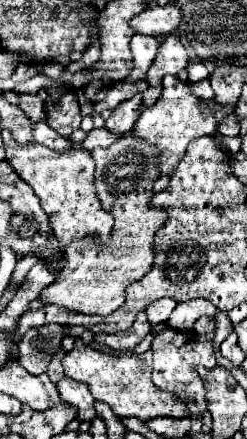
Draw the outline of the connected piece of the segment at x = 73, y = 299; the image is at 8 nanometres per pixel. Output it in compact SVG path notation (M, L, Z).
M132 132L132 134L126 134L120 140L116 140L112 146L96 148L90 154L96 160L98 198L100 198L104 210L108 210L116 220L114 230L112 230L112 246L98 244L98 242L94 242L90 238L70 242L66 246L64 270L56 276L54 284L50 284L48 288L42 290L40 296L42 296L42 300L46 304L68 306L68 310L82 312L82 314L108 316L108 314L112 314L114 310L118 310L124 304L126 288L132 282L138 282L140 278L144 278L144 274L148 274L148 270L152 270L152 266L154 266L154 234L168 220L168 212L150 204L150 200L154 196L154 190L152 190L154 182L160 178L160 160L156 160L160 150L156 146L152 146L148 142L140 142L140 138Z

